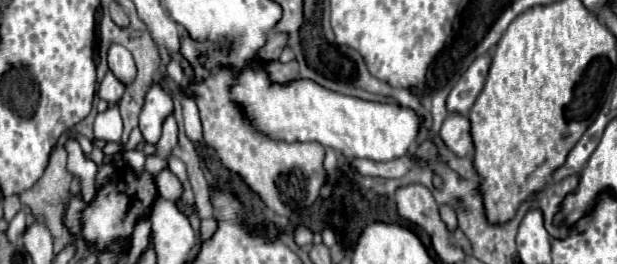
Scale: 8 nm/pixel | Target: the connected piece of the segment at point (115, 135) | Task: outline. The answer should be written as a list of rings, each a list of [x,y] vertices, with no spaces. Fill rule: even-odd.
[[[109,106],[105,112],[95,116],[95,124],[93,124],[93,134],[97,140],[105,140],[105,142],[121,142],[123,132],[123,121],[119,118],[117,106]]]

